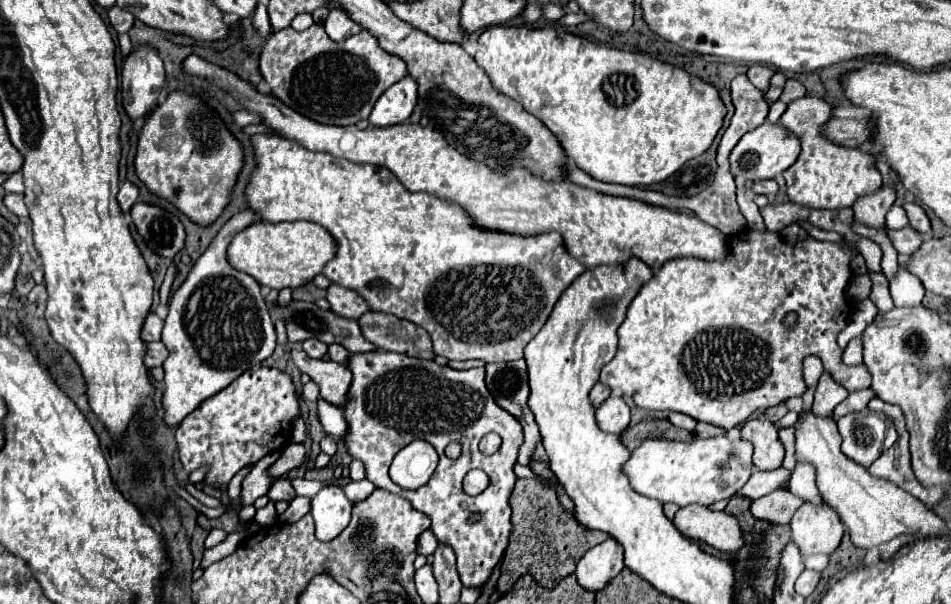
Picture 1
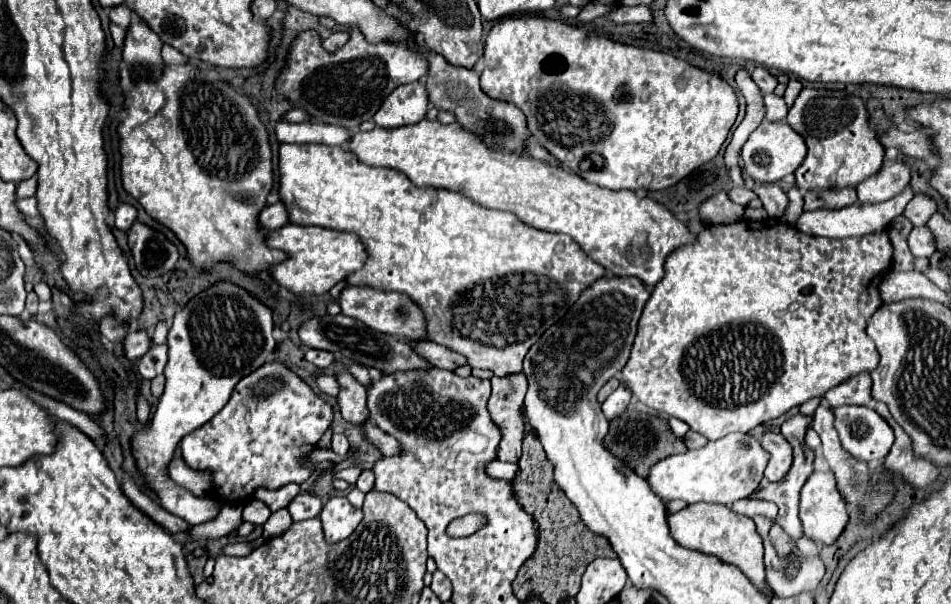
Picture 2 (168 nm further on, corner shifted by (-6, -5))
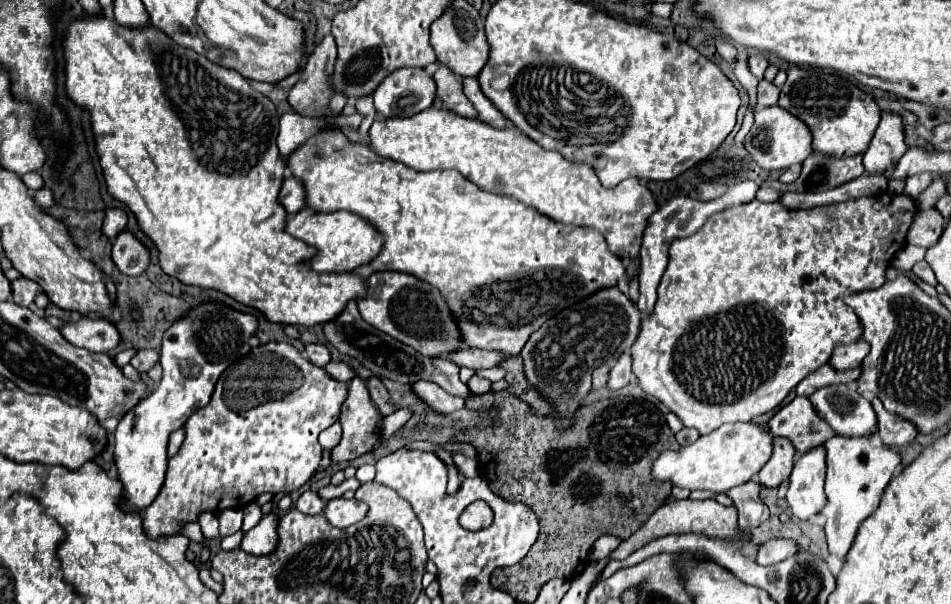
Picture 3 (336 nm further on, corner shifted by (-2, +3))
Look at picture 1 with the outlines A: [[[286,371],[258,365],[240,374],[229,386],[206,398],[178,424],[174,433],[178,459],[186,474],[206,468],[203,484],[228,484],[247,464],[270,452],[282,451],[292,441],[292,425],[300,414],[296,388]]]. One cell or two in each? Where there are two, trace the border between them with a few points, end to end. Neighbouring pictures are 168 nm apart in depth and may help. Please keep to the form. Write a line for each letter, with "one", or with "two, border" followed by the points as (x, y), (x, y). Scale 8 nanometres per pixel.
A: one

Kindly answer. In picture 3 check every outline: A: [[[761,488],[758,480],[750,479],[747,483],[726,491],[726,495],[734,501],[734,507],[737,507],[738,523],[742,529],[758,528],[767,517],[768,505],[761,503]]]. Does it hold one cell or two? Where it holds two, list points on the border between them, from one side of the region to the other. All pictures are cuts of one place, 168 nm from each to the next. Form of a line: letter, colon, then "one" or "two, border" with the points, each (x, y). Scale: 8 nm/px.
A: one

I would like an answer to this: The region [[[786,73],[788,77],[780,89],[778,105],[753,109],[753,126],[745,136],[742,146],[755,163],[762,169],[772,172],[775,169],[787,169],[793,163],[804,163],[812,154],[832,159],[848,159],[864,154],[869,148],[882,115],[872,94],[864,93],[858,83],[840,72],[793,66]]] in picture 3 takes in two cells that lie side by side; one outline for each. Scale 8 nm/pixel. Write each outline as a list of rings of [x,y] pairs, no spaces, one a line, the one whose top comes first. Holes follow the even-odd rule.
[[[793,66],[786,73],[788,77],[785,85],[780,89],[778,107],[788,111],[794,117],[798,117],[809,127],[812,135],[812,154],[832,159],[848,159],[864,154],[869,148],[882,115],[872,94],[864,93],[858,83],[840,72],[810,70]]]
[[[778,105],[772,107],[753,109],[753,126],[742,146],[751,155],[759,167],[772,172],[775,169],[787,169],[793,163],[804,163],[807,157],[812,155],[812,135],[809,127],[798,117],[794,117],[788,111],[784,111]]]

